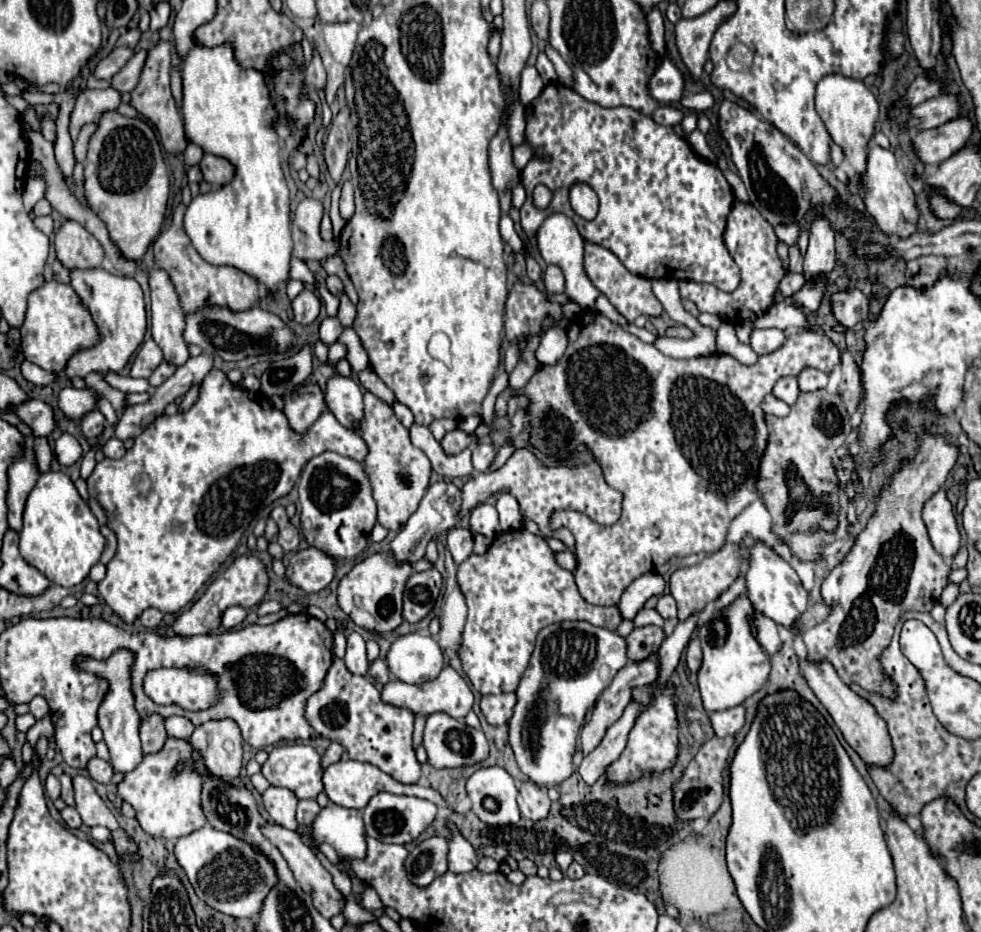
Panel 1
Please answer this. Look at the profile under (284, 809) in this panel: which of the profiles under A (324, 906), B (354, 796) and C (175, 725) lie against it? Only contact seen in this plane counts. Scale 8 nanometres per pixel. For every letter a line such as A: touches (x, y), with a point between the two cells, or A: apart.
A: touches (284, 827)
B: apart
C: apart

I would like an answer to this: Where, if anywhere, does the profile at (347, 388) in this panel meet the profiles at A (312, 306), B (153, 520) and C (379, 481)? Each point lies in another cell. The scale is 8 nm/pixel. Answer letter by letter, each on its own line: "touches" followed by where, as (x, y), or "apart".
A: apart
B: touches (340, 422)
C: touches (363, 412)

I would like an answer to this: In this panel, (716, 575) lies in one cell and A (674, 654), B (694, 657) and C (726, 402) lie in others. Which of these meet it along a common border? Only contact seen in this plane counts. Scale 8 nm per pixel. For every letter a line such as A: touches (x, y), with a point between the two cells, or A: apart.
A: touches (690, 615)
B: apart
C: touches (714, 552)

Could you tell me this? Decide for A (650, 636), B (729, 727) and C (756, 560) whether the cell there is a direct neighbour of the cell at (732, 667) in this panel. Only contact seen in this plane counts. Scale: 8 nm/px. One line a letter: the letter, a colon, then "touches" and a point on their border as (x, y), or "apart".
A: apart
B: touches (726, 708)
C: touches (750, 601)

